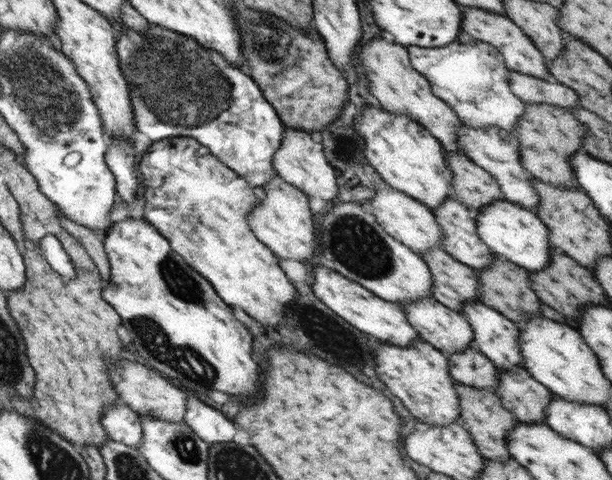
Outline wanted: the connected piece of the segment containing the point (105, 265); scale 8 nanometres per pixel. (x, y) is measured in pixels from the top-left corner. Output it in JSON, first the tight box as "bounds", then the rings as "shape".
{"bounds":[58,210,111,282],"shape":[[[58,210],[58,219],[65,227],[91,254],[91,258],[98,264],[99,272],[102,274],[102,279],[109,282],[111,279],[111,263],[107,258],[102,240],[103,236],[97,234],[96,231],[71,220],[65,213]]]}

